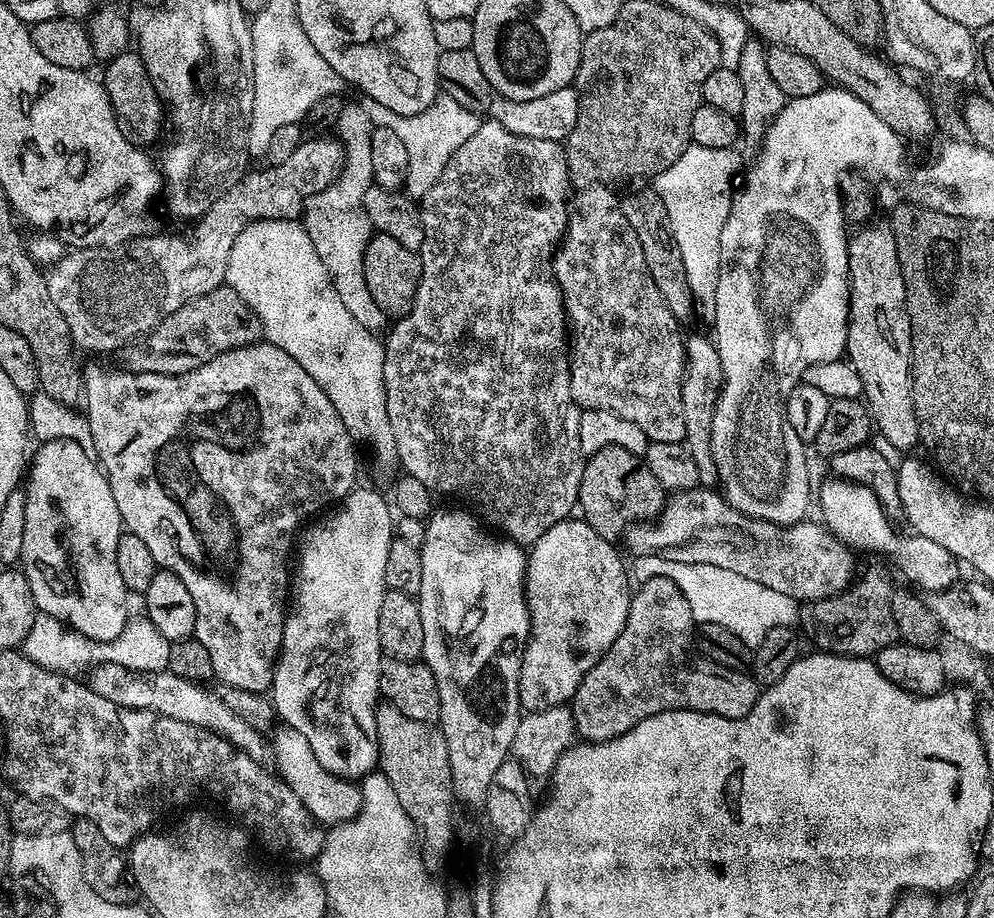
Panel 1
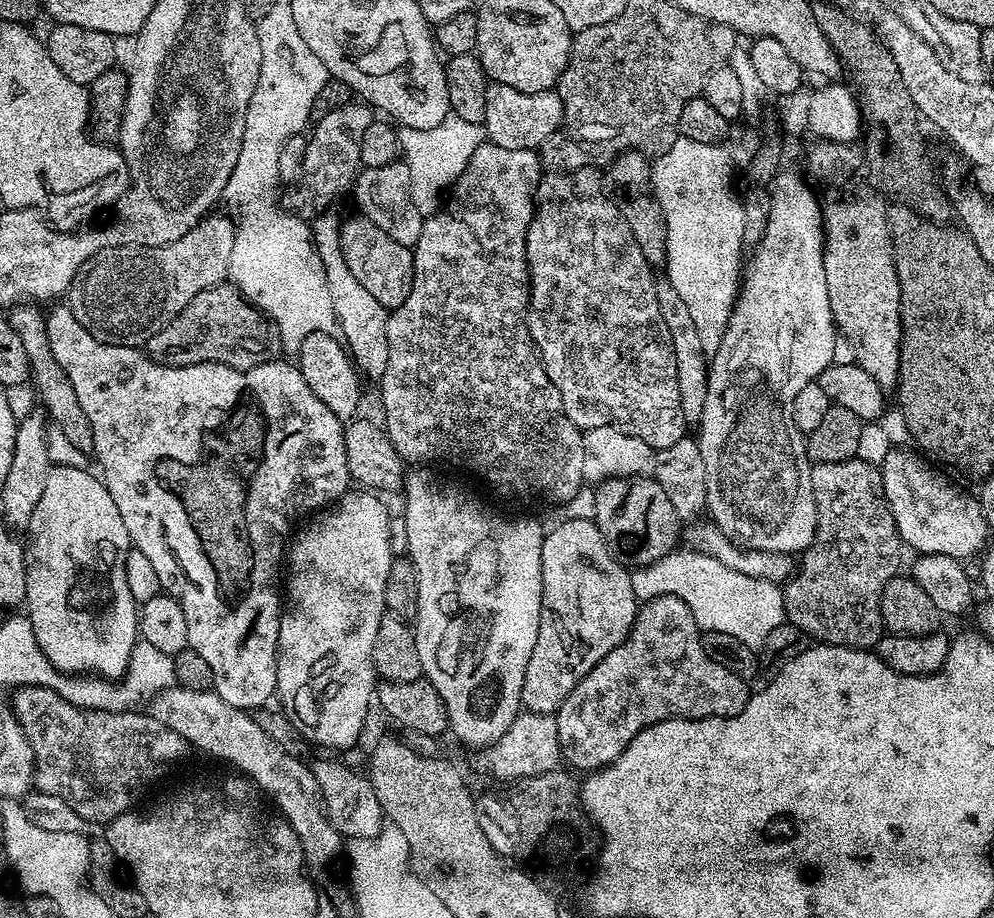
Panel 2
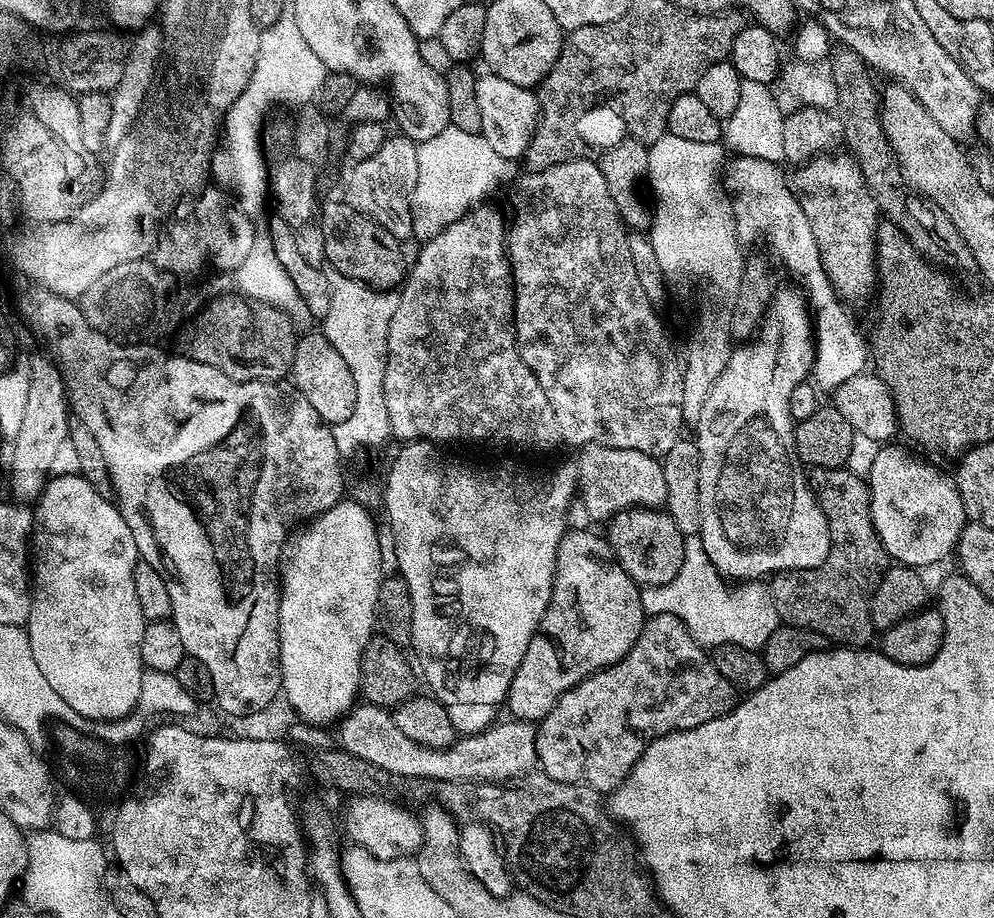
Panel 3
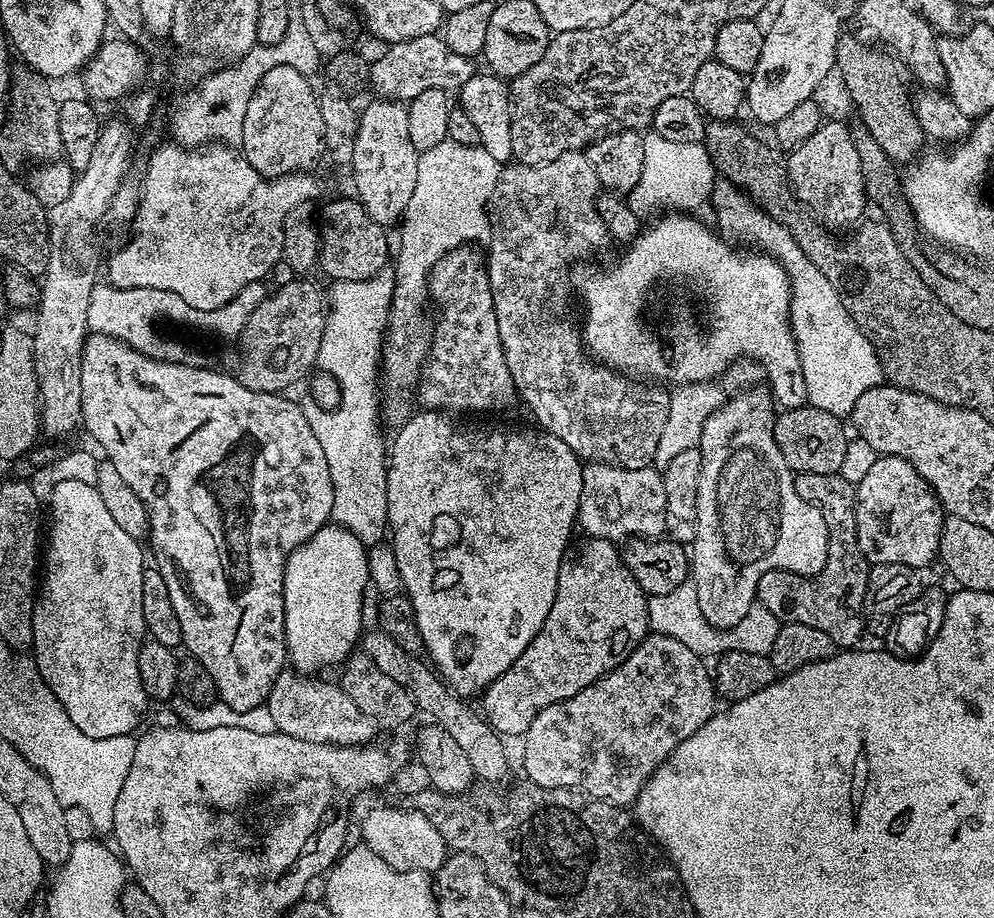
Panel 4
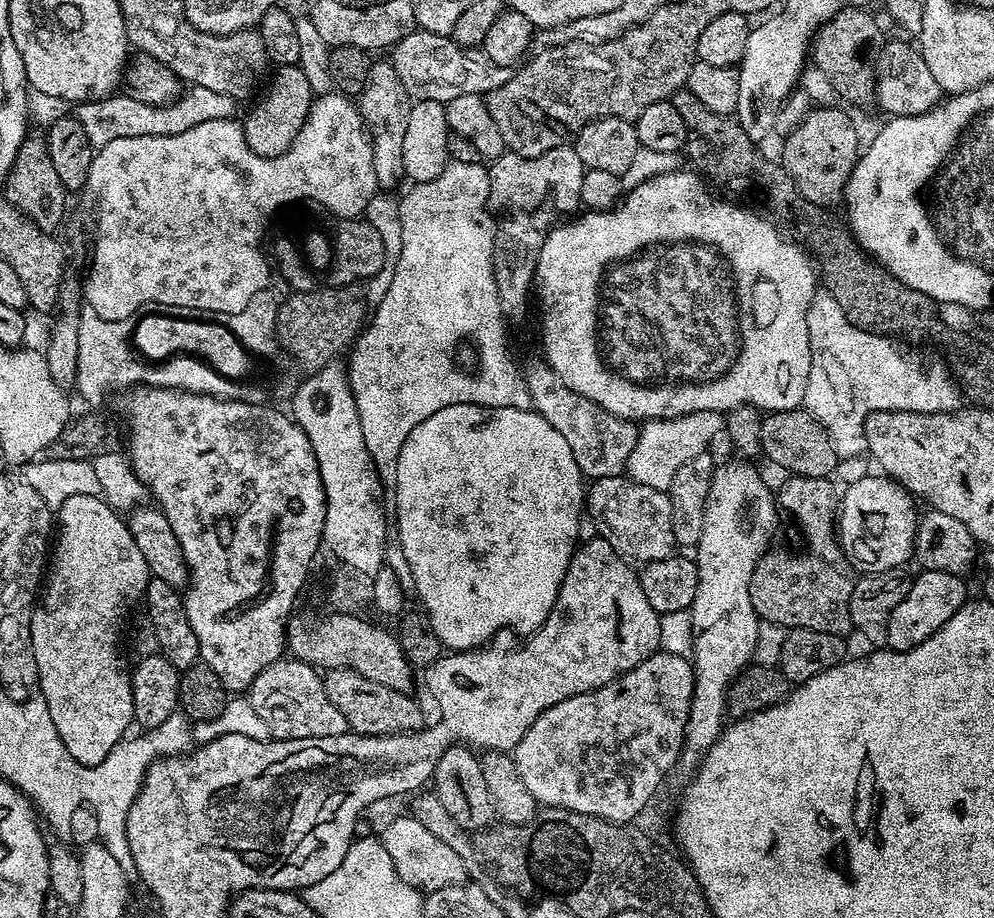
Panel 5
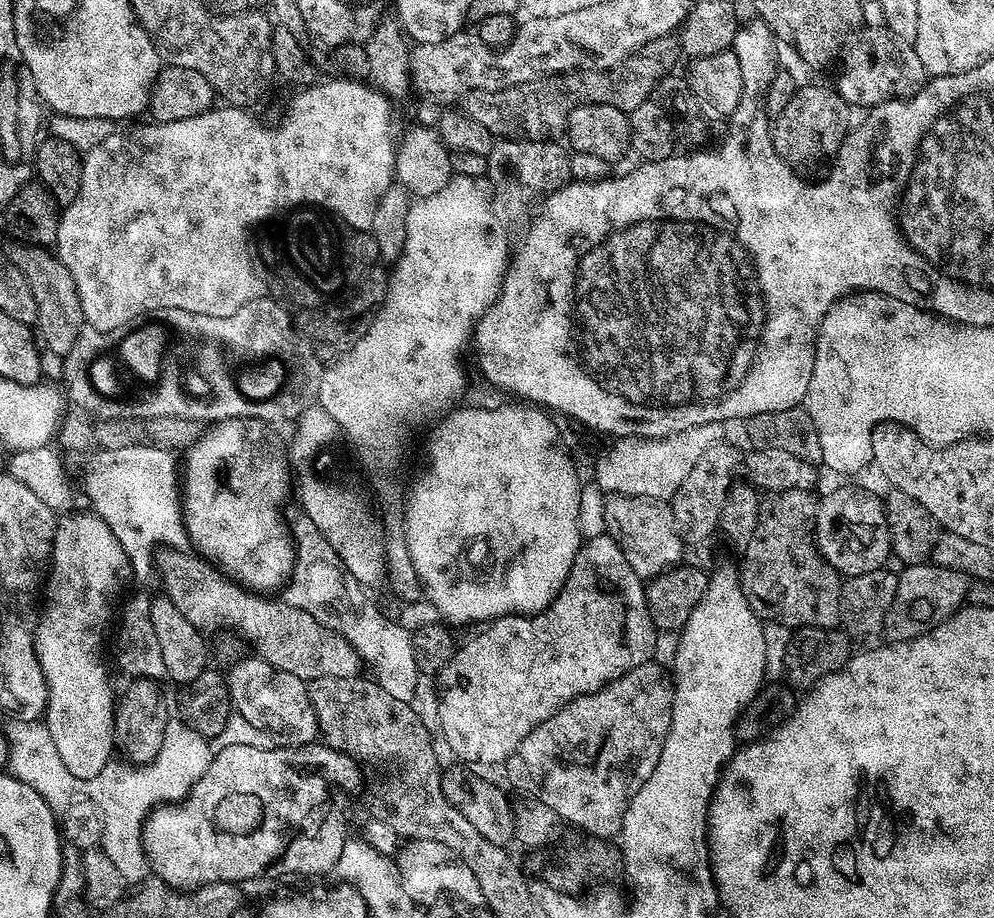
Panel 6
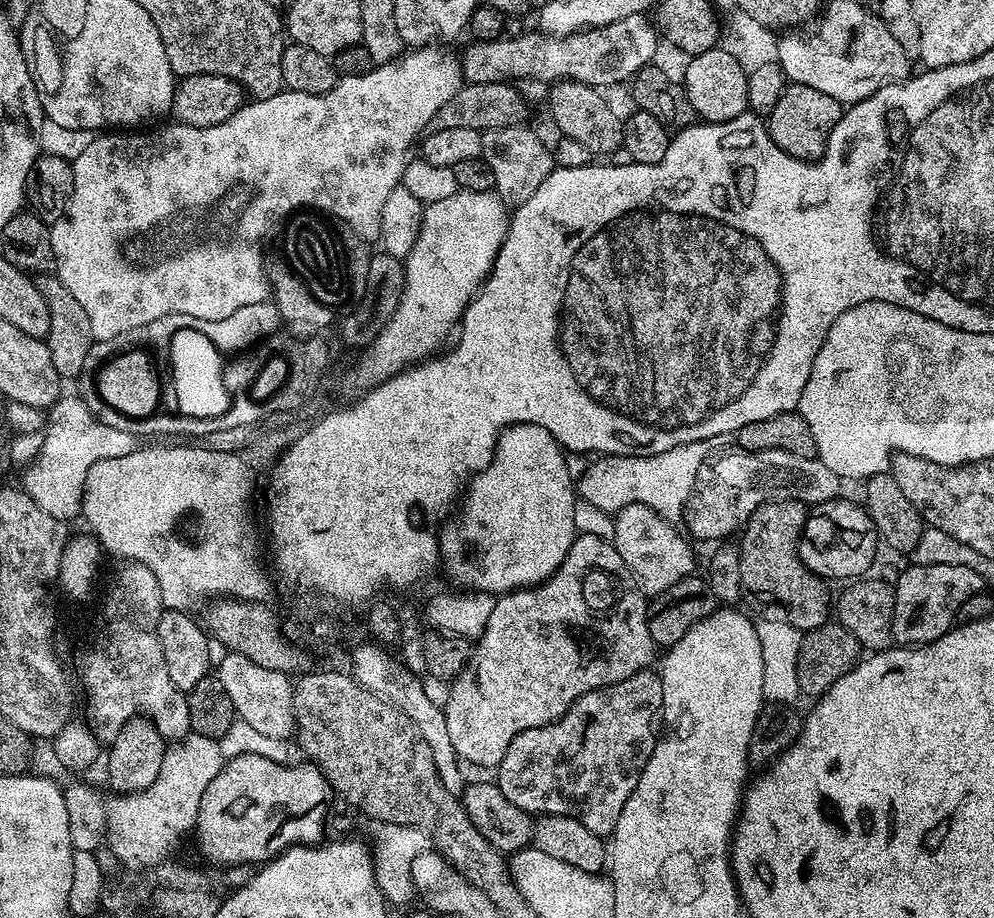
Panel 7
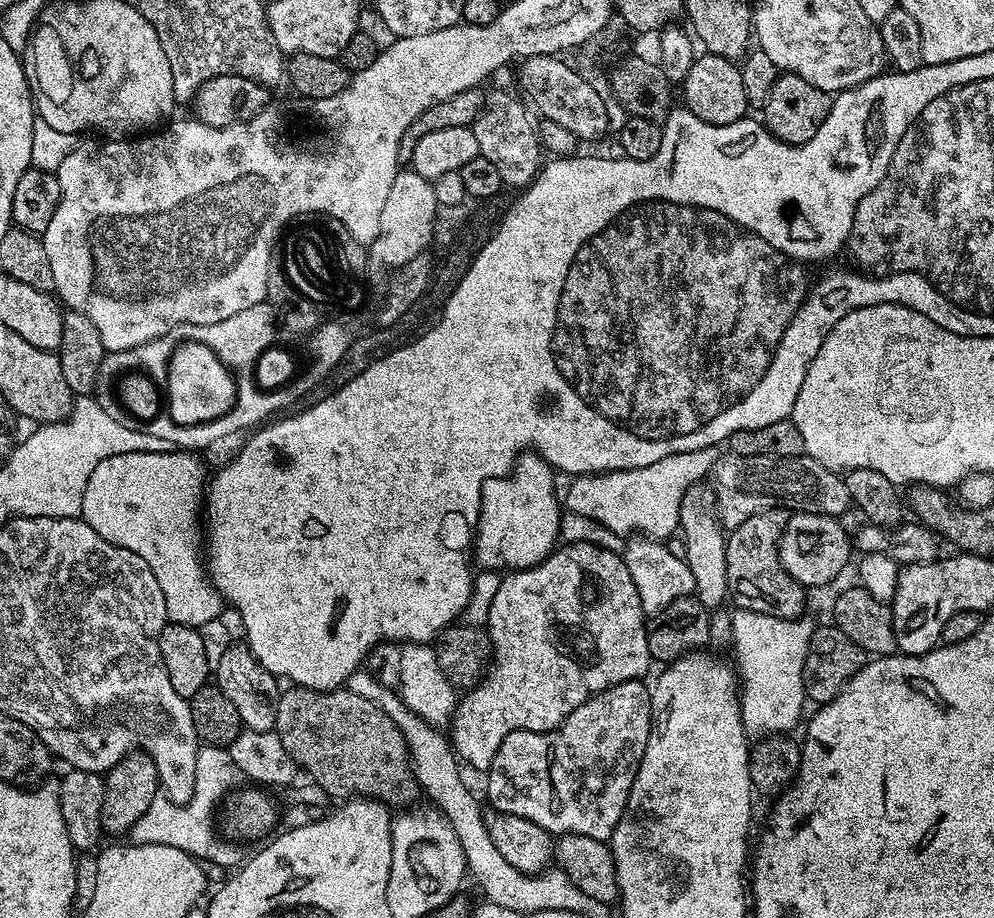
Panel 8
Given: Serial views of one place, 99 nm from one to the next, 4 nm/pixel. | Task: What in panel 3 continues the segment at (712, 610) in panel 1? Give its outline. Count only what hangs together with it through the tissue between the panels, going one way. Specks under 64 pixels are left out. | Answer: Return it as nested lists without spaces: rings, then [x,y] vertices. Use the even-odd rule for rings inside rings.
[[[699,535],[687,536],[684,539],[684,557],[682,558],[682,568],[670,582],[660,586],[650,586],[640,588],[642,598],[642,610],[645,617],[657,616],[658,614],[674,614],[690,630],[690,634],[695,638],[705,650],[711,650],[723,644],[733,644],[734,646],[746,646],[747,648],[763,649],[766,638],[774,634],[774,630],[780,627],[782,621],[778,610],[774,606],[774,598],[770,594],[767,583],[760,580],[750,580],[737,583],[732,588],[724,588],[725,581],[722,579],[716,567],[706,558],[706,550],[702,546]]]

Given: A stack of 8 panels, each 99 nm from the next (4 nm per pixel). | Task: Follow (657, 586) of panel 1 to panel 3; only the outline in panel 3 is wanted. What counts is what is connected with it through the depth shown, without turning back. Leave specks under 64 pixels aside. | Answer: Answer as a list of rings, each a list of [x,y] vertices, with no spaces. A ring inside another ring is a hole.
[[[674,614],[649,616],[645,619],[642,630],[638,634],[638,642],[634,642],[634,646],[630,646],[630,650],[621,660],[614,662],[609,668],[603,668],[600,672],[595,672],[593,676],[587,676],[582,682],[578,682],[566,694],[562,694],[562,698],[558,698],[558,702],[550,710],[550,714],[546,714],[543,720],[539,721],[536,728],[536,759],[539,771],[546,773],[558,782],[590,786],[595,792],[611,794],[628,777],[632,767],[640,761],[640,755],[646,750],[648,741],[657,740],[659,736],[669,736],[671,732],[681,732],[682,730],[702,726],[702,722],[710,722],[722,714],[731,712],[737,700],[737,689],[733,688],[730,682],[726,682],[726,678],[722,678],[722,674],[718,674],[711,655],[692,637],[690,630],[686,630],[686,626],[678,617]]]

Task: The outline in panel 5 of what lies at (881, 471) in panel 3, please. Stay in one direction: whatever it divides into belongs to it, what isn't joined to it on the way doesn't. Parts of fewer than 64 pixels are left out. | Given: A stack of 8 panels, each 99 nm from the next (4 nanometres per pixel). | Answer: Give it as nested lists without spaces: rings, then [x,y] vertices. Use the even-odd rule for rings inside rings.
[[[869,474],[843,489],[838,500],[836,539],[857,573],[903,569],[904,563],[913,559],[918,519],[915,506],[910,493],[883,474]]]

